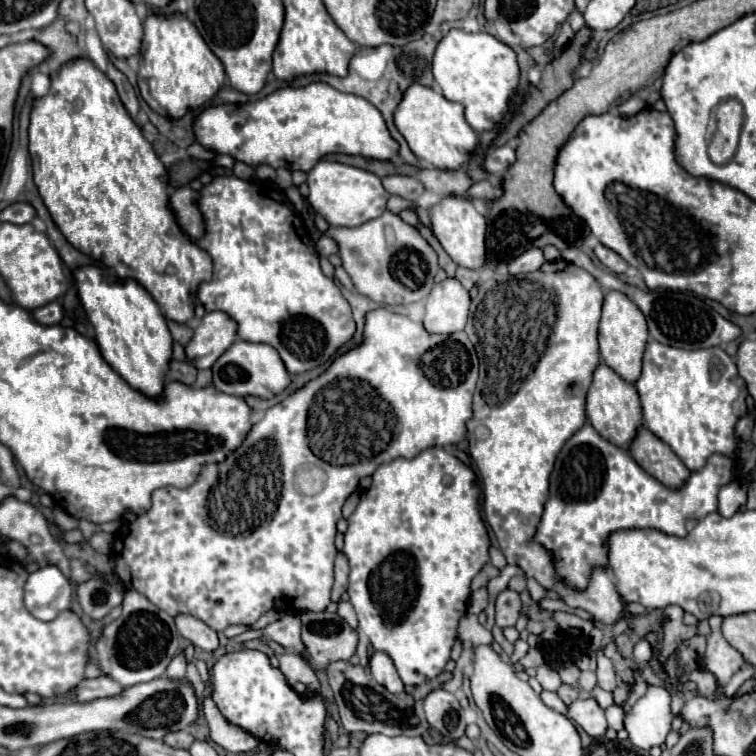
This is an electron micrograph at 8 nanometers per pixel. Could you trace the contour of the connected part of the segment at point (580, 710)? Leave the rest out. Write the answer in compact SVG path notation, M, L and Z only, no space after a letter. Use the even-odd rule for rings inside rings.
M577 699L571 707L567 717L577 723L579 727L583 727L591 737L603 737L607 733L607 719L603 709L597 705L595 699L587 699L581 701Z

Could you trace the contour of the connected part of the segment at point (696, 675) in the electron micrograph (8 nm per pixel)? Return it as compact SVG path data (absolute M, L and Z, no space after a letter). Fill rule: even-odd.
M697 669L691 673L691 677L695 679L695 683L703 695L711 695L715 691L715 675L711 671Z

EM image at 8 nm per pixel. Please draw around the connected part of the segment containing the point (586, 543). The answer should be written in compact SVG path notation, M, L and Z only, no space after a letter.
M585 423L557 455L551 473L549 501L535 541L553 551L557 575L565 577L573 587L583 589L595 565L607 567L607 551L603 545L611 531L653 527L669 535L685 537L687 525L717 511L719 489L735 479L735 457L713 453L703 469L691 471L681 487L671 489L643 471L625 449L605 441L591 423Z

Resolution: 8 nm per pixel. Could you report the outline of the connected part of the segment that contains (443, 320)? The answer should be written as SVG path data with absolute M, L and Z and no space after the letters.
M445 279L425 299L423 327L429 333L463 331L469 317L469 293L457 279Z

